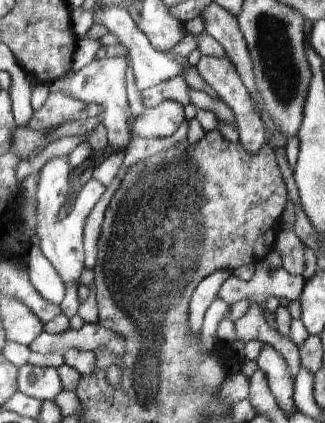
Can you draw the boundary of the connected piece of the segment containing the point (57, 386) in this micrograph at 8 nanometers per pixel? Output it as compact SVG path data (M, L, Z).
M27 365L21 369L19 391L45 401L54 401L65 390L60 372L55 367Z

